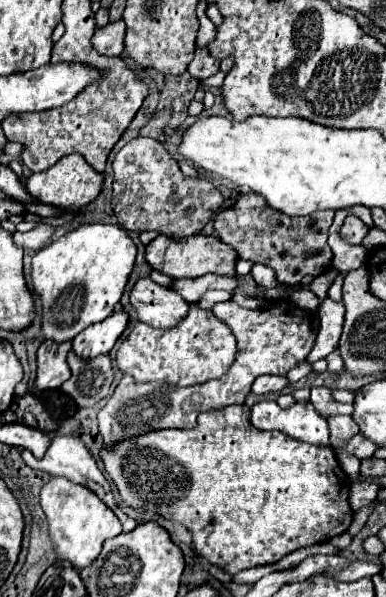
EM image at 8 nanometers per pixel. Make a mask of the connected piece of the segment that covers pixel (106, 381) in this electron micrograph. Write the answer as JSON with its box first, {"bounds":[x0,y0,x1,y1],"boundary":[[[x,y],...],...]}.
{"bounds":[60,351,114,407],"boundary":[[[70,351],[68,365],[72,377],[60,389],[68,393],[78,407],[94,407],[108,395],[114,379],[110,353],[98,355],[94,359],[80,359],[74,351]]]}

